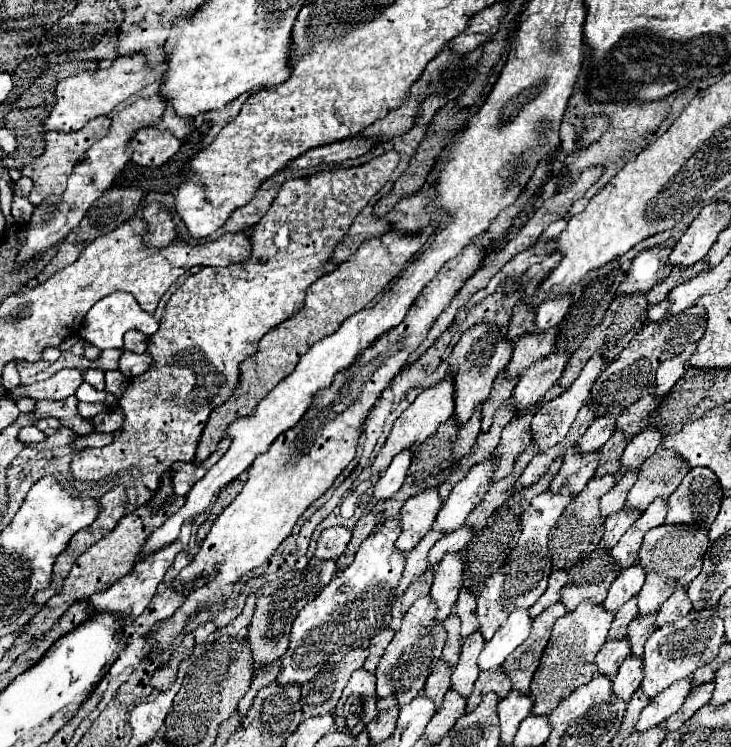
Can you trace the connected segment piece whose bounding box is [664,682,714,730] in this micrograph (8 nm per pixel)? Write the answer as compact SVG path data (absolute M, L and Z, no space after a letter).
M706 682L706 684L700 684L700 686L694 686L690 696L686 698L686 702L682 704L682 708L670 718L664 722L664 726L668 730L678 730L698 708L702 708L710 698L712 698L712 692L714 692L714 682Z

